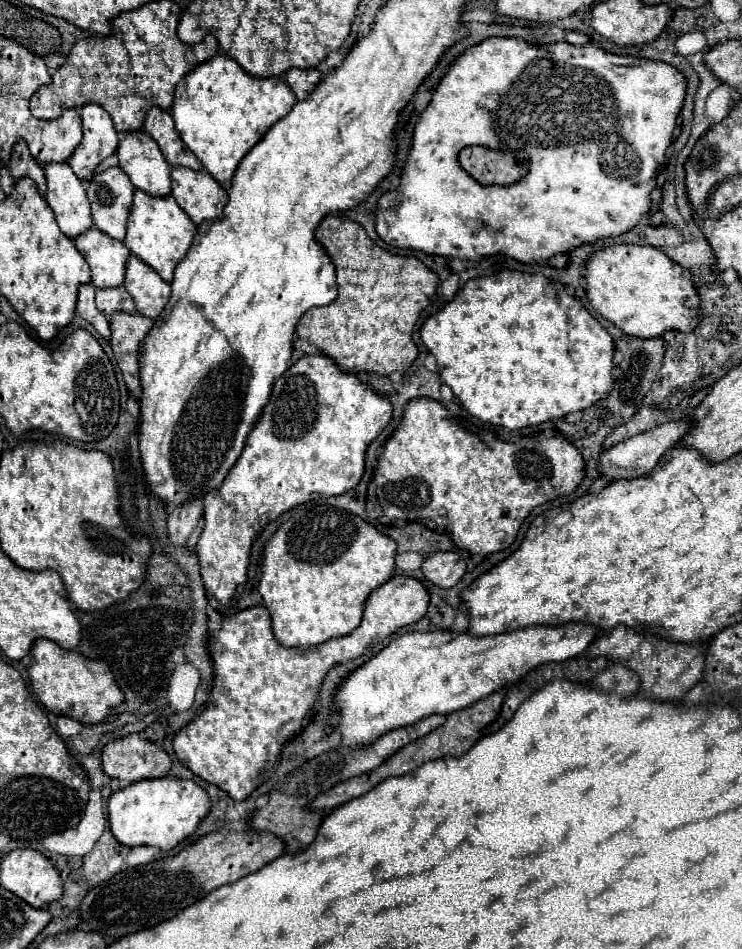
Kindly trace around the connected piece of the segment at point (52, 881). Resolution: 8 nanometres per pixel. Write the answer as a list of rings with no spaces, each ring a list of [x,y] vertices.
[[[15,849],[1,861],[1,887],[7,891],[13,891],[17,897],[21,897],[31,907],[45,907],[51,901],[57,901],[63,895],[63,881],[59,877],[59,871],[55,865],[33,849]]]

